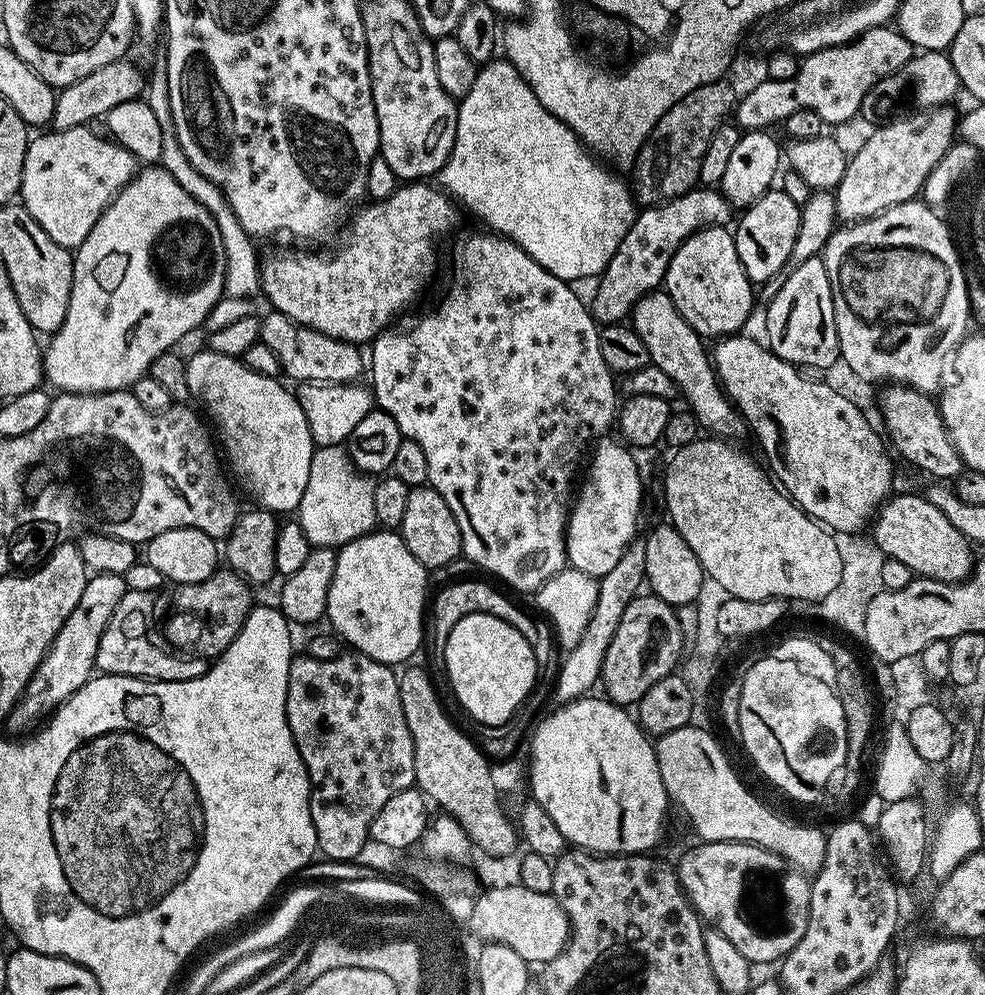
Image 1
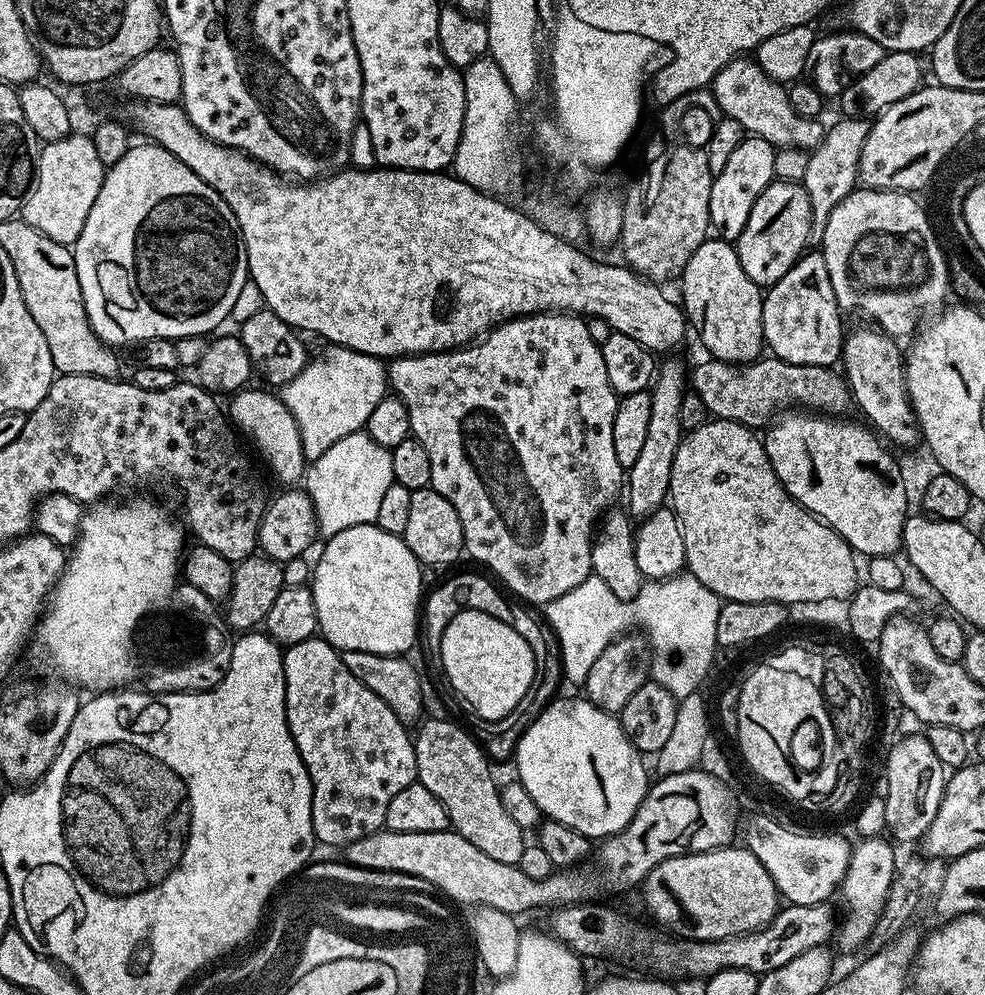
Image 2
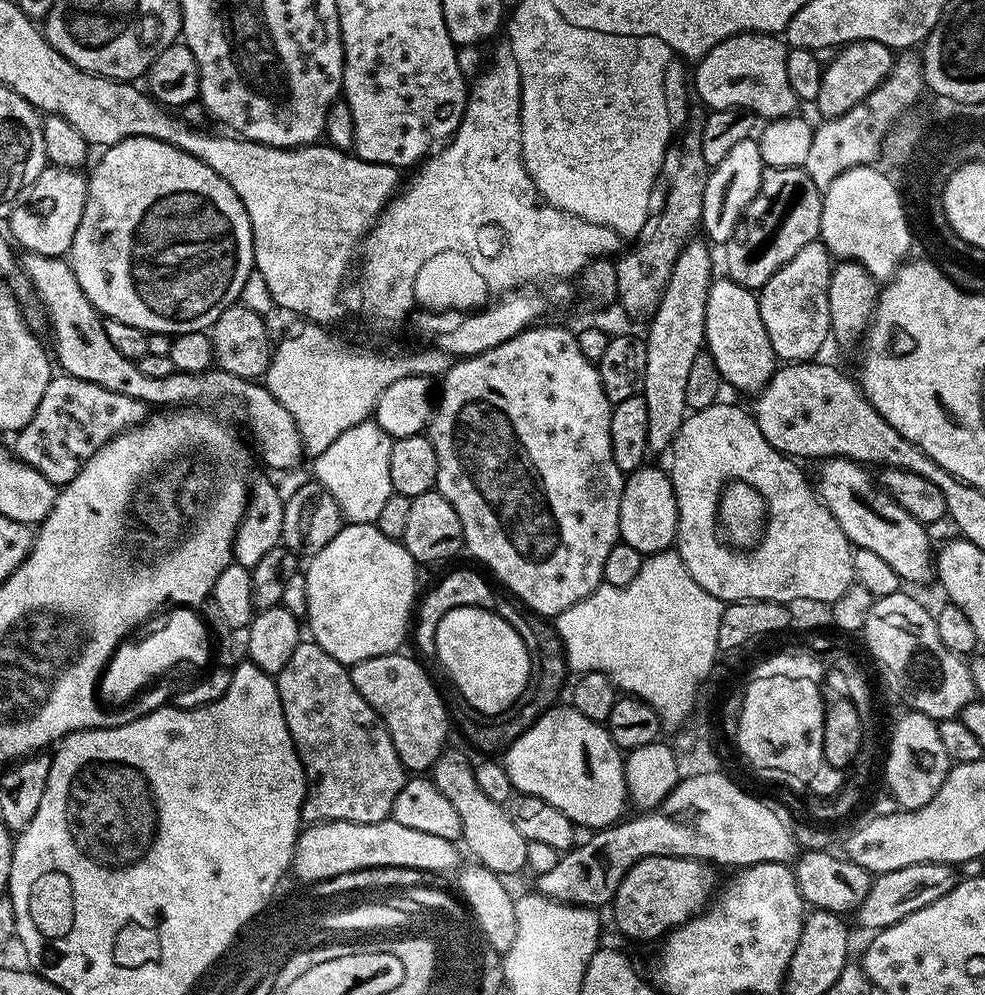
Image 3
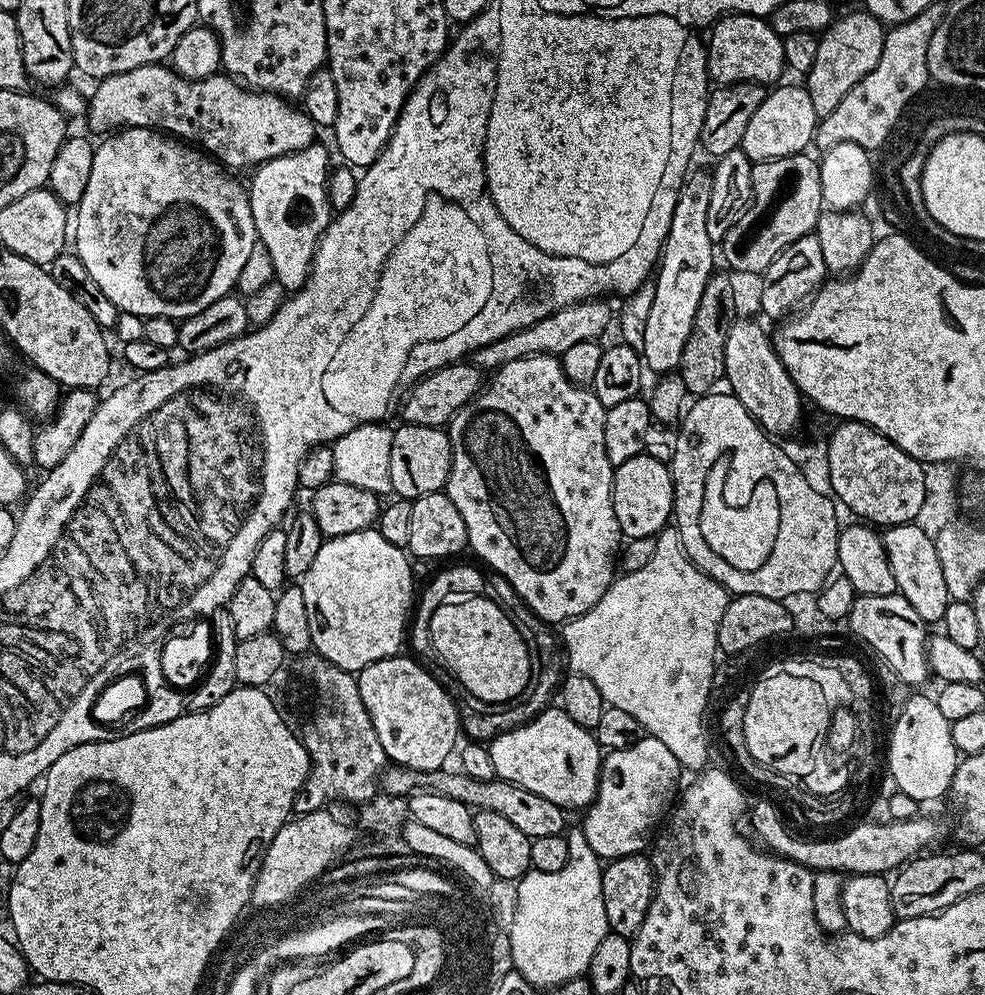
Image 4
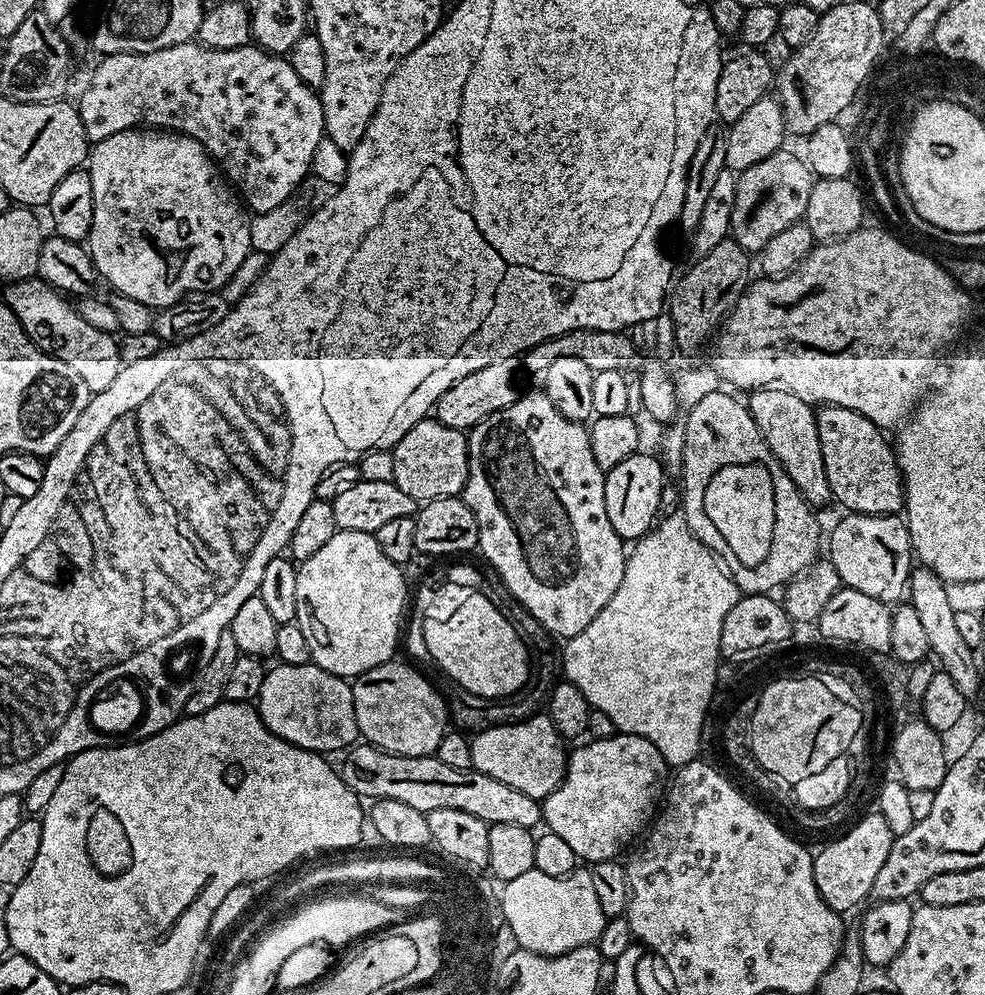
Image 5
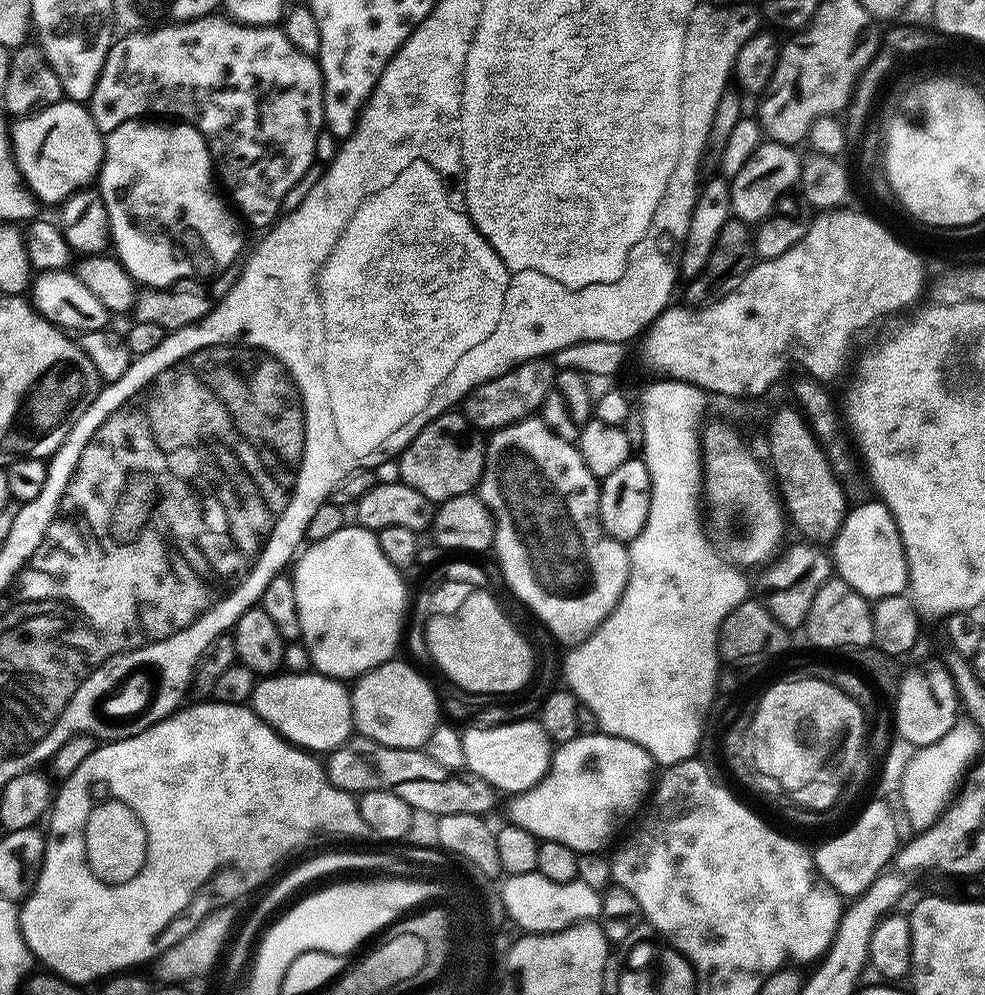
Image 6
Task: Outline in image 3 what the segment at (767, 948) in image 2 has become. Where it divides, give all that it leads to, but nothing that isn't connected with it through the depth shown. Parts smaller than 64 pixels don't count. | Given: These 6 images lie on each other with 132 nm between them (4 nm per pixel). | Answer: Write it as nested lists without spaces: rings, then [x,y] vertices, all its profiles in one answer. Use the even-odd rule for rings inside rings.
[[[916,863],[901,870],[879,873],[872,881],[865,902],[856,911],[856,918],[859,924],[870,929],[870,932],[896,925],[902,918],[909,917],[948,894],[960,881],[960,874],[957,872],[957,867],[951,864]]]

